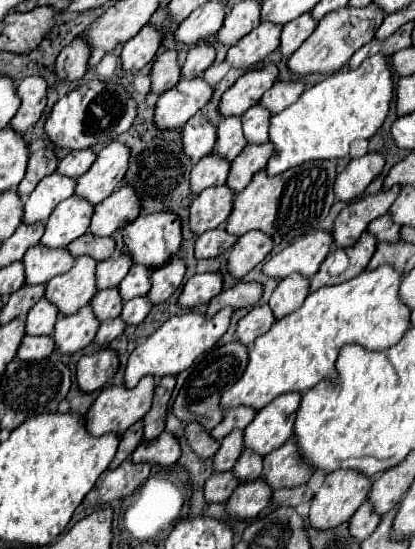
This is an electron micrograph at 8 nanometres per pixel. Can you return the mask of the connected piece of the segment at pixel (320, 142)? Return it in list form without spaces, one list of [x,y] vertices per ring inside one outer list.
[[[384,53],[368,57],[358,69],[336,71],[314,87],[308,87],[296,103],[270,119],[270,141],[274,143],[274,153],[266,165],[266,173],[278,175],[314,159],[346,157],[354,139],[370,139],[382,127],[392,97],[392,69]]]

